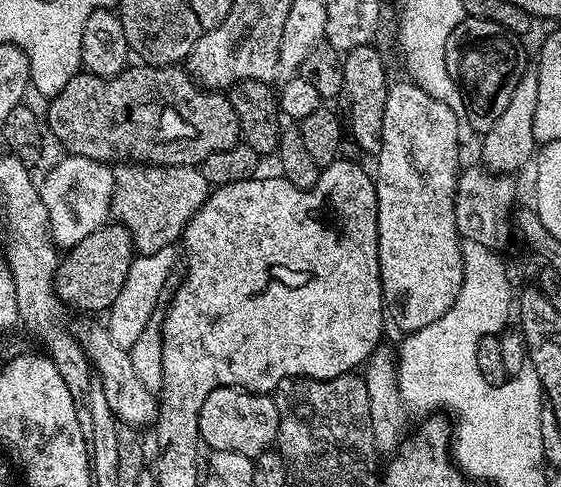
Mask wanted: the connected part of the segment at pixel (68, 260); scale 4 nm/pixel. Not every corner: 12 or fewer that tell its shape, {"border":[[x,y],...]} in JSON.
{"border":[[117,221],[59,258],[59,304],[105,313],[136,262]]}

